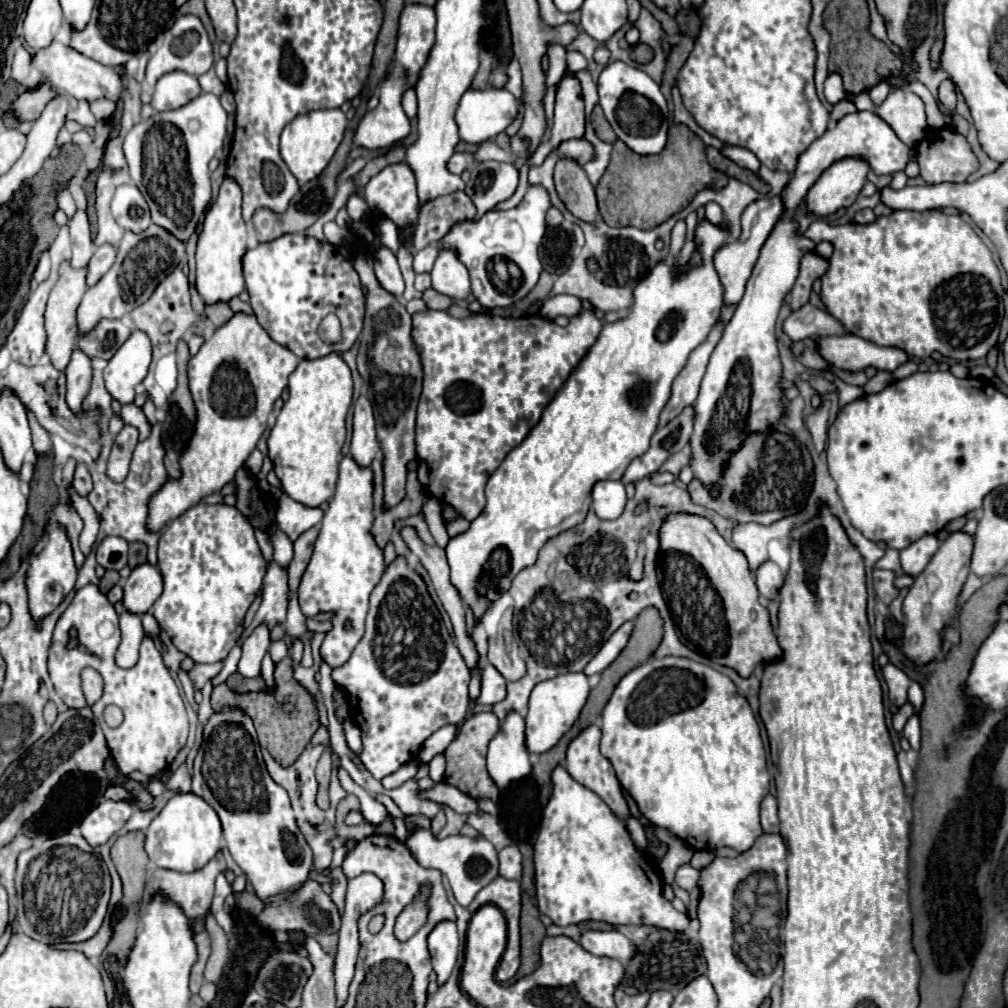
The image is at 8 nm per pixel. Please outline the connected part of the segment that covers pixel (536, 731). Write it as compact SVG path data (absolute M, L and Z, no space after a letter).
M582 672L556 676L554 680L536 684L534 692L530 694L532 708L528 706L528 714L526 714L526 750L528 750L528 754L546 752L562 738L564 732L570 730L570 726L578 718L578 714L588 698L588 692L590 692L588 678Z

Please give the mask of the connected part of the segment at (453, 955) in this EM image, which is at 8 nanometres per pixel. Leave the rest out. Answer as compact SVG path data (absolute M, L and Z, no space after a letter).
M442 920L428 934L428 950L432 956L432 966L438 974L438 984L444 984L458 958L458 932L456 922Z

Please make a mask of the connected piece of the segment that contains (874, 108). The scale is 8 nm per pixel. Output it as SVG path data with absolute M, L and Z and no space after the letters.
M894 88L882 104L874 104L870 94L862 92L856 96L854 104L858 110L878 114L910 148L916 148L928 132L924 102L910 90Z

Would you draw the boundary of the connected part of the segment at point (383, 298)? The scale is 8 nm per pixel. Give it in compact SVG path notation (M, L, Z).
M354 256L354 268L360 276L360 282L364 288L368 288L366 294L366 318L364 318L364 330L360 334L360 350L358 350L358 372L368 386L368 398L374 406L374 416L376 416L376 432L382 444L382 454L386 460L384 468L384 500L388 508L394 508L406 498L406 472L408 472L408 462L416 460L416 442L414 442L414 426L416 426L416 406L422 394L422 380L424 380L424 368L422 368L422 358L420 350L414 344L412 338L412 314L408 314L404 302L400 302L394 294L386 292L376 274L374 274L374 258L372 256Z

